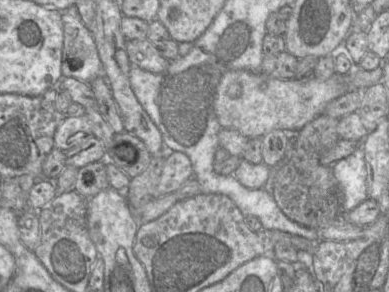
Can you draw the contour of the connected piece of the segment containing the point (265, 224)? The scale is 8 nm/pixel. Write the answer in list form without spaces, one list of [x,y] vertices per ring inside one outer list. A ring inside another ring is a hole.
[[[219,175],[215,177],[215,183],[208,183],[208,193],[211,194],[222,194],[229,197],[238,207],[244,217],[253,216],[260,220],[263,229],[265,230],[279,230],[282,232],[289,233],[303,237],[315,245],[319,243],[320,239],[317,232],[301,226],[285,216],[285,214],[278,207],[273,196],[265,189],[249,189],[243,186],[234,175]]]

